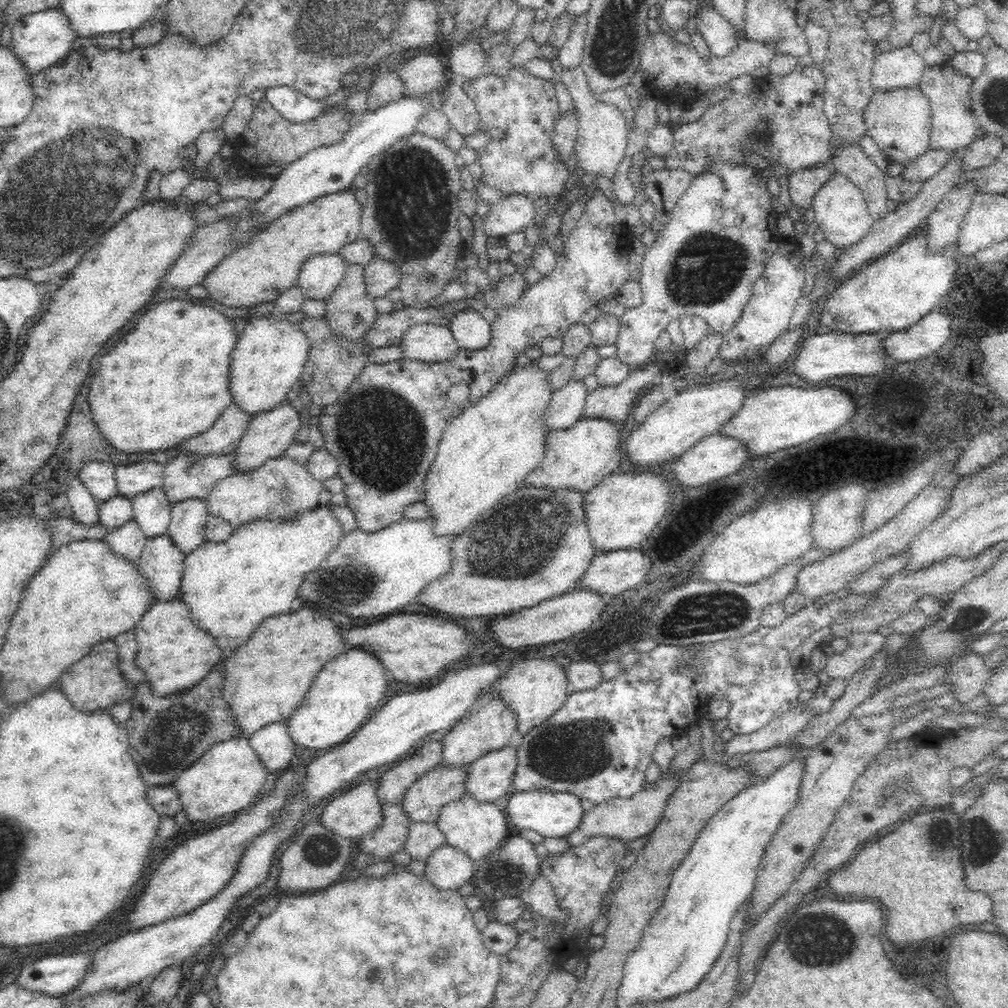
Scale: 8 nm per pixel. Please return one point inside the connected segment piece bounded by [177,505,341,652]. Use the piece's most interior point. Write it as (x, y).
(230, 587)

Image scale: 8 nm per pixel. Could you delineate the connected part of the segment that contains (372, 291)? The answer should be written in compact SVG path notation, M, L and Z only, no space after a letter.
M373 258L363 267L362 282L368 298L385 297L388 290L397 286L397 270L379 258Z

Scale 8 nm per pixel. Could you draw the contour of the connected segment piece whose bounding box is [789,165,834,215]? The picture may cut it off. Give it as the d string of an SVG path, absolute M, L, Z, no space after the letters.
M829 165L796 172L796 174L789 176L790 206L794 208L794 212L803 214L805 209L811 205L816 189L824 184L832 171L834 171L834 168Z

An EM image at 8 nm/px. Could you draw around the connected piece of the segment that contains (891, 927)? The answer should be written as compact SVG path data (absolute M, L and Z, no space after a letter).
M951 804L935 808L922 809L909 815L905 821L892 832L873 838L863 844L860 849L841 868L831 872L824 881L832 891L838 894L860 894L870 898L880 898L888 908L888 938L892 942L914 942L932 938L936 934L946 932L948 928L962 924L978 924L986 922L993 912L992 900L986 894L974 892L966 886L966 870L962 864L962 824L960 816Z

